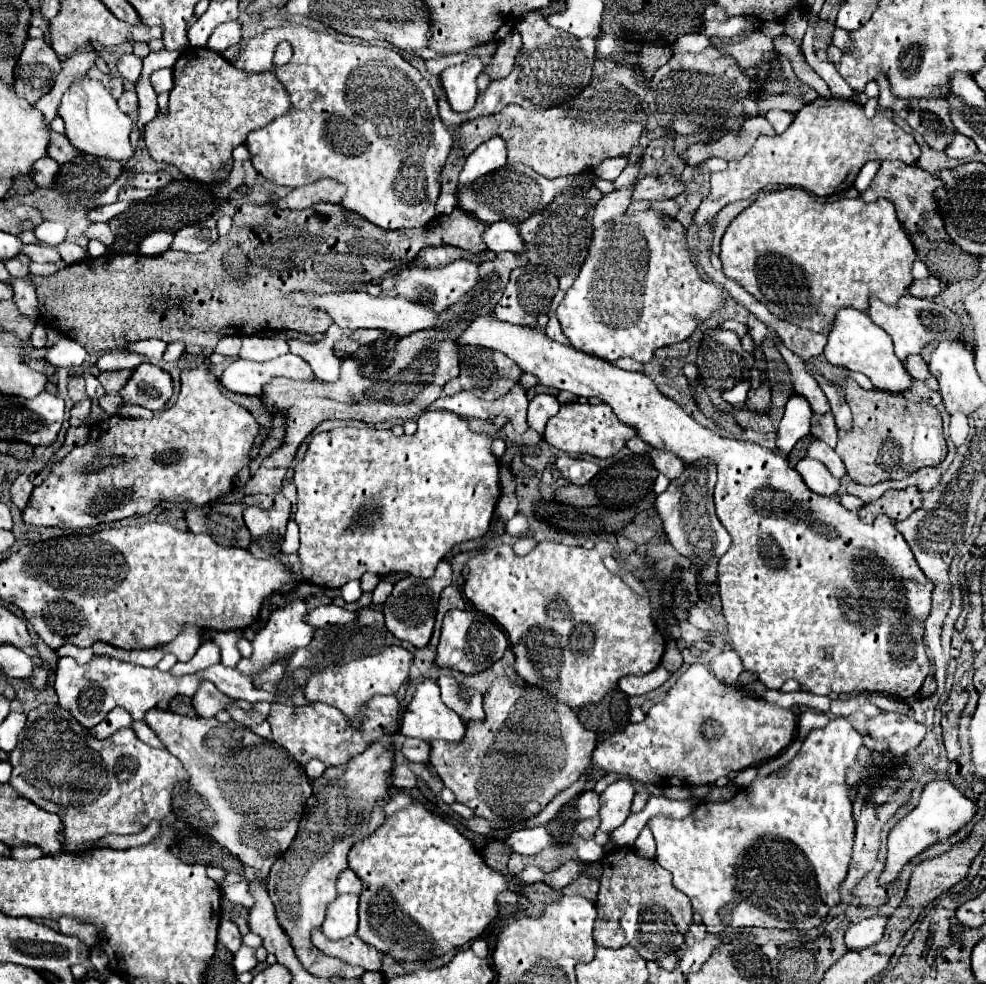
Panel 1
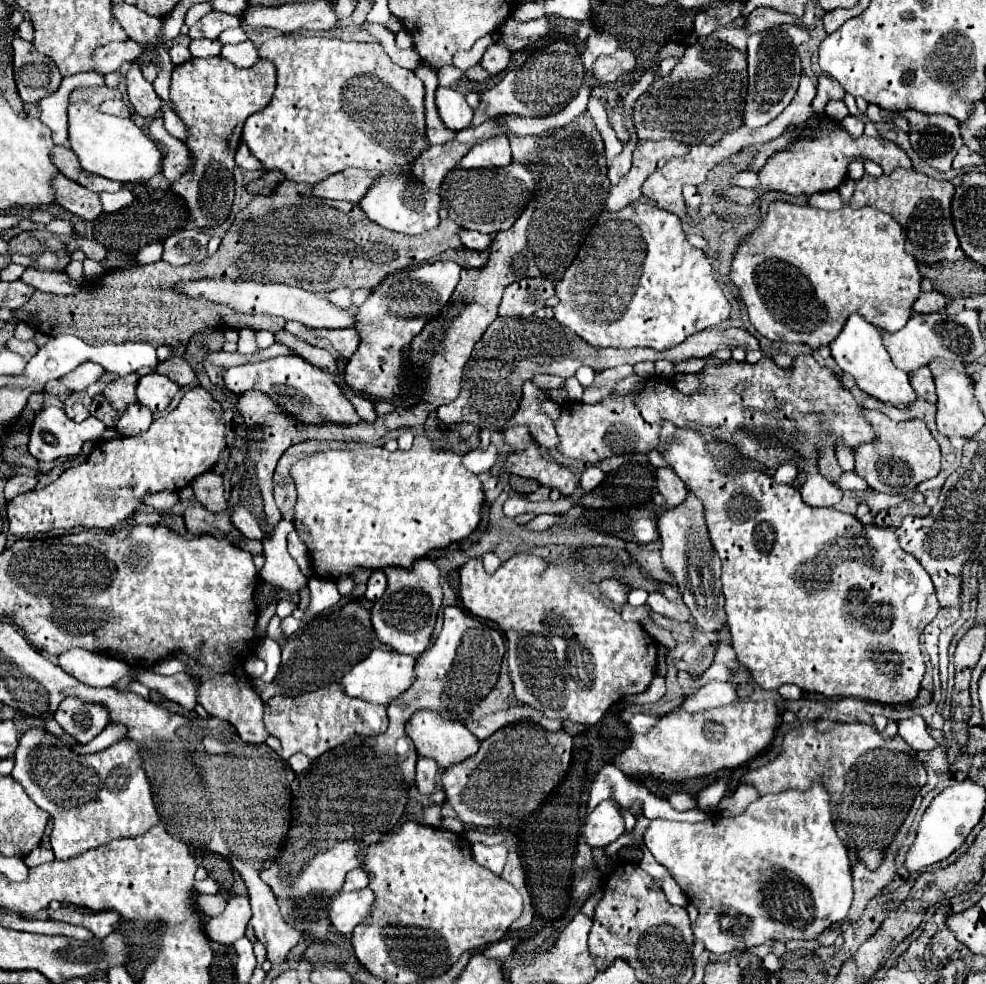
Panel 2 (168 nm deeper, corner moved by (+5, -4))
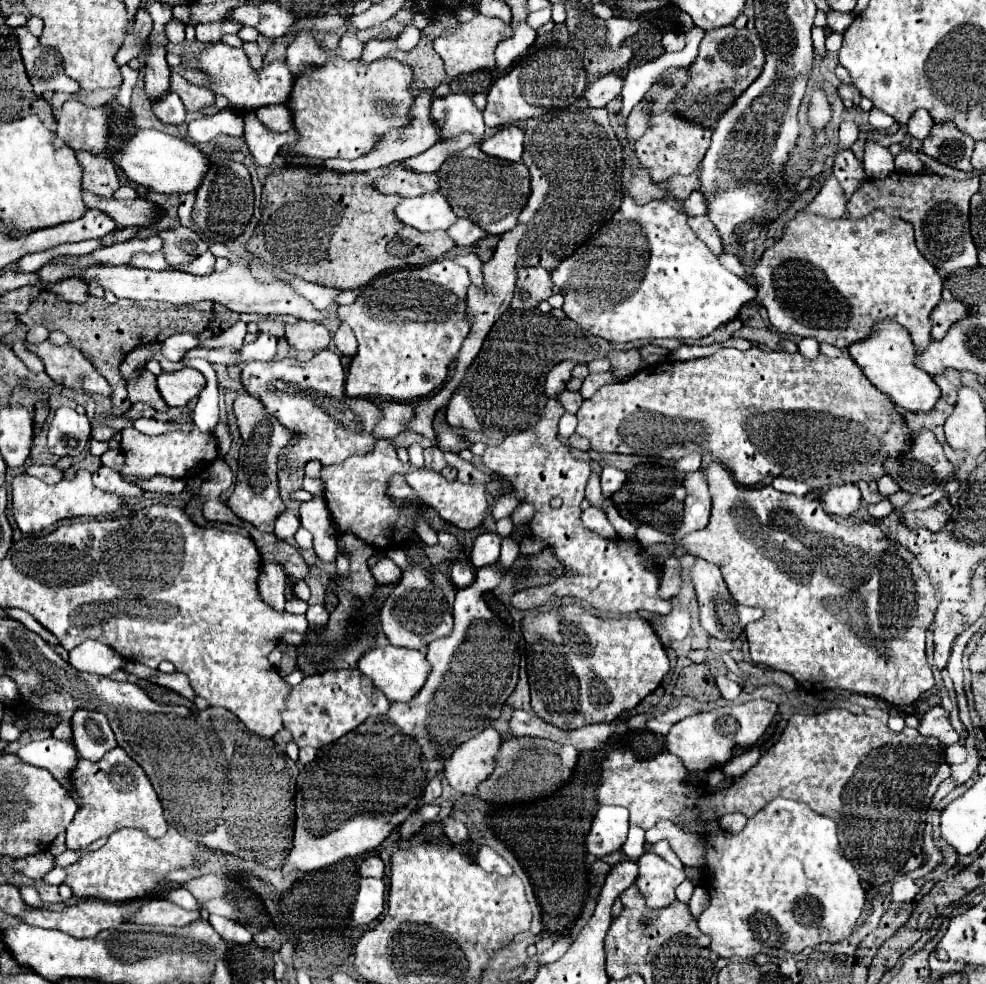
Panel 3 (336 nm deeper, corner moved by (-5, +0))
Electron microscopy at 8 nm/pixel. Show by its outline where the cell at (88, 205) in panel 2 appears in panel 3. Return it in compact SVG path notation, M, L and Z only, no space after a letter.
M84 192L84 204L88 208L100 208L118 226L148 226L158 222L158 208L150 200L134 198L134 200L100 200L90 192Z

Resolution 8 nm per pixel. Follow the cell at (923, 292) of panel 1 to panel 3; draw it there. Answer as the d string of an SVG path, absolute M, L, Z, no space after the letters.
M940 302L934 310L932 310L932 340L942 340L942 336L950 330L950 326L956 320L962 320L968 316L968 308L962 302Z

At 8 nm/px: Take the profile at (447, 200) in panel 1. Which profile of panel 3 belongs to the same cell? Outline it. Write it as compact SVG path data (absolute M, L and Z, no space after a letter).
M460 218L450 230L448 236L454 240L456 246L472 246L476 240L484 238L486 232L482 228L476 228L476 224L472 224L470 220Z

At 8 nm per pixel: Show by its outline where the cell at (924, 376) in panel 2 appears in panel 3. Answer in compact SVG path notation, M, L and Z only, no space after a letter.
M956 370L946 372L944 376L934 378L934 382L936 382L936 384L940 386L940 390L942 390L942 400L954 406L956 400L958 400L958 390L960 390L960 386L962 386L962 382L960 382L960 372L956 372Z

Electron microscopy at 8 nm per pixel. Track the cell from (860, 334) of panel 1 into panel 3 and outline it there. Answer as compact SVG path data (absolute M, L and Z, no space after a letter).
M880 322L868 340L850 346L848 352L854 358L854 362L862 368L866 378L876 388L890 394L890 398L894 400L896 406L910 410L910 412L930 412L934 408L934 404L938 402L938 398L940 398L938 384L932 380L932 376L928 372L924 372L922 368L916 366L916 362L914 362L916 346L912 344L908 332L904 332L904 328L900 328L898 324Z

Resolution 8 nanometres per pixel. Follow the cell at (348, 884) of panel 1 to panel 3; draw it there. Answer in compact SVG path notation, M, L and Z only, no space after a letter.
M368 856L362 866L360 866L360 876L372 876L372 878L382 878L386 870L386 864L380 856Z

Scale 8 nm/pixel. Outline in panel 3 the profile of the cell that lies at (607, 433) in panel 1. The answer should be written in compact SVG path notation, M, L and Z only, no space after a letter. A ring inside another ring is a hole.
M752 346L746 352L720 348L708 358L662 362L658 366L642 368L628 380L606 384L590 400L584 400L576 416L576 432L590 440L592 450L638 456L652 452L652 448L660 448L664 456L668 456L668 452L676 456L688 440L684 440L680 432L672 432L672 440L668 440L668 428L676 428L676 420L684 420L684 424L700 424L700 428L708 432L708 436L704 436L704 454L712 452L712 458L724 464L734 474L736 482L744 486L754 486L766 476L794 478L806 482L814 490L854 484L858 480L870 482L886 474L886 458L898 458L912 446L912 434L906 428L902 414L896 410L896 404L864 376L848 354L838 358L818 354L814 360L806 360L800 352L764 352L758 346ZM652 420L660 420L660 432L664 432L660 444L652 440L652 432L644 436L644 428L648 428Z

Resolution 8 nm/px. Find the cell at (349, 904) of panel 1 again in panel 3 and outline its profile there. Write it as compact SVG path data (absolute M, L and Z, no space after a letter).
M360 878L356 902L352 908L352 920L360 926L376 920L384 912L384 892L386 892L384 880Z

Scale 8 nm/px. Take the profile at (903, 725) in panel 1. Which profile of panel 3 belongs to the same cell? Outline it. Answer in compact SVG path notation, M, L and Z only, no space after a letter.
M936 706L928 714L924 714L920 718L918 730L924 736L936 736L940 740L940 744L944 744L944 746L958 742L958 734L950 724L950 714L942 706Z

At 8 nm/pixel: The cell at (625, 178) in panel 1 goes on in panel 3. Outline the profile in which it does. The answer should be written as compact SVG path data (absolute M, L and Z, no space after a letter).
M724 26L720 30L706 32L700 42L698 58L690 66L690 80L674 102L680 116L714 128L716 120L728 106L734 104L736 96L740 96L740 92L744 92L760 76L764 58L764 48L756 30L738 30L734 26Z

